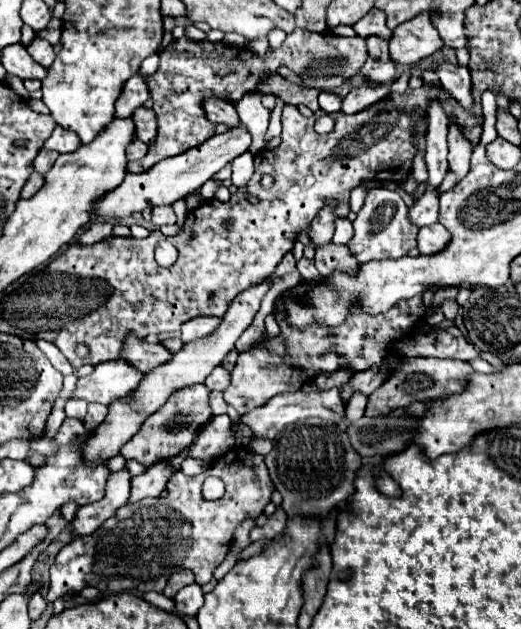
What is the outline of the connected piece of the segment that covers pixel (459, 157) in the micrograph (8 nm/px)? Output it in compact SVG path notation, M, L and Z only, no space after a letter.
M450 118L450 124L448 124L448 144L450 144L448 164L450 164L450 170L454 170L454 174L446 174L446 178L438 186L438 192L446 192L452 186L456 186L456 182L462 180L470 170L470 156L474 146L466 140L466 136L462 134L462 128L454 122L454 118Z

